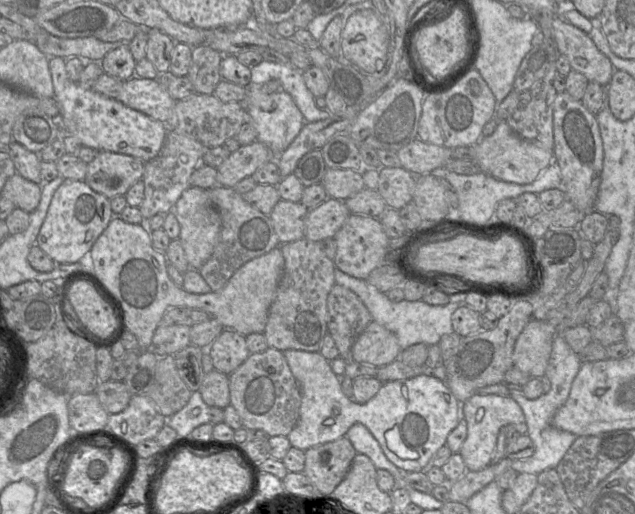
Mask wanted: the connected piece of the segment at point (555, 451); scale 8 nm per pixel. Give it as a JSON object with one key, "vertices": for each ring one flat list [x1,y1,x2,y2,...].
{"vertices":[[556,334,552,343,552,352,545,375,551,382,551,388,536,399,528,399,520,390,511,390,511,397,518,403,524,413,527,424,527,435,535,445,532,456,513,460,511,468,518,473,539,474,550,468,556,468,572,443,578,437,569,431,557,429,552,425,552,418,568,399,572,382,580,370,582,363,579,356,569,347,561,334]]}

